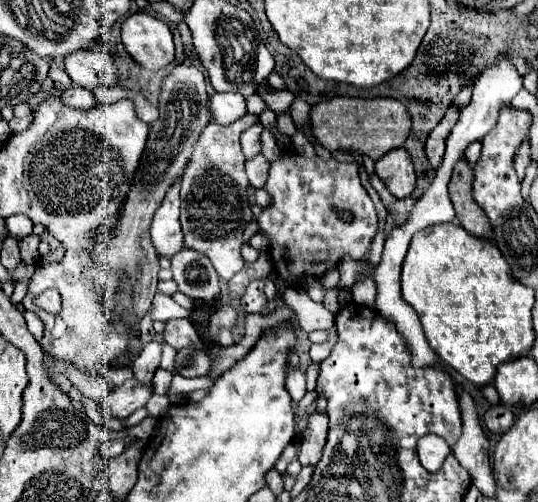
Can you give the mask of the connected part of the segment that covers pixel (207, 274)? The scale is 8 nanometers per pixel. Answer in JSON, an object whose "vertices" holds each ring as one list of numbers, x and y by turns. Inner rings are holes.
{"vertices":[[183,248,171,258,171,272,185,296,207,304,213,304,219,298,219,278,205,254]]}

